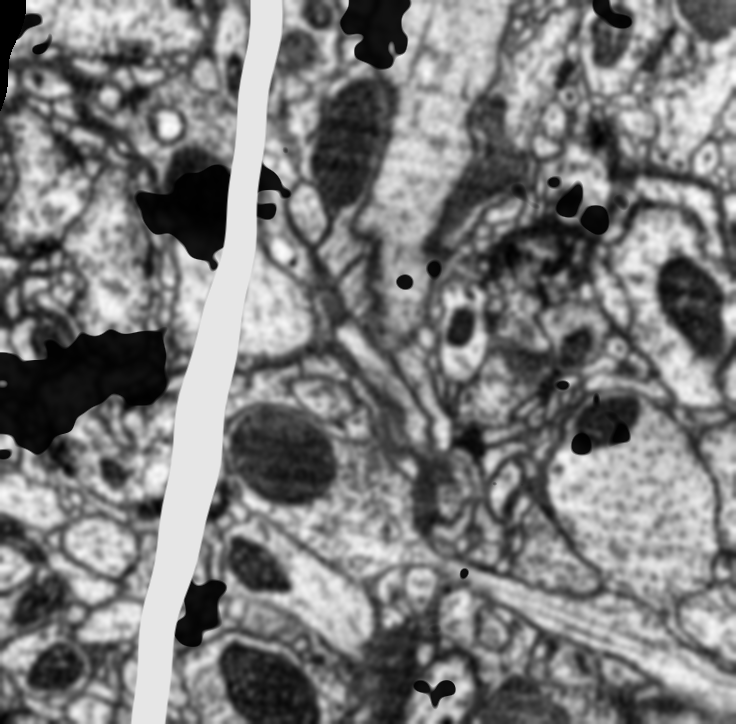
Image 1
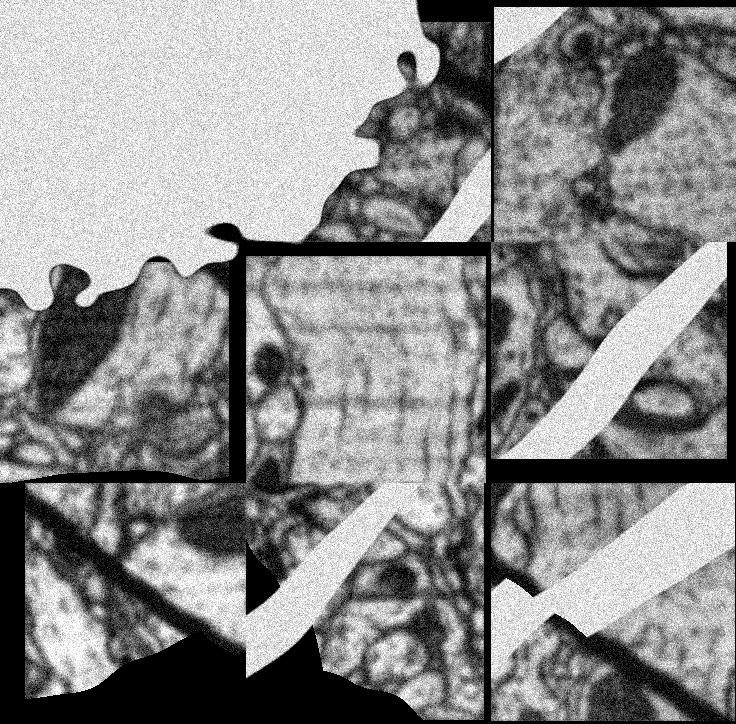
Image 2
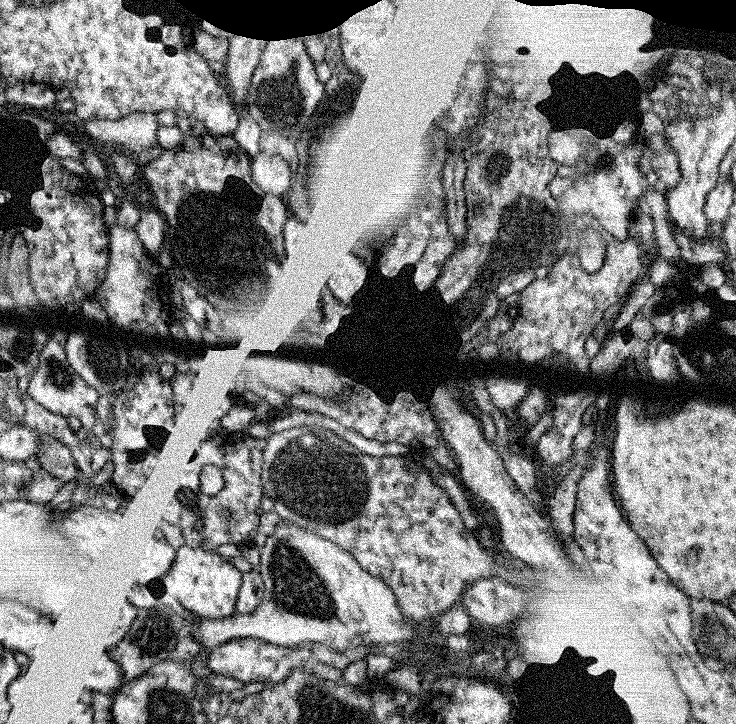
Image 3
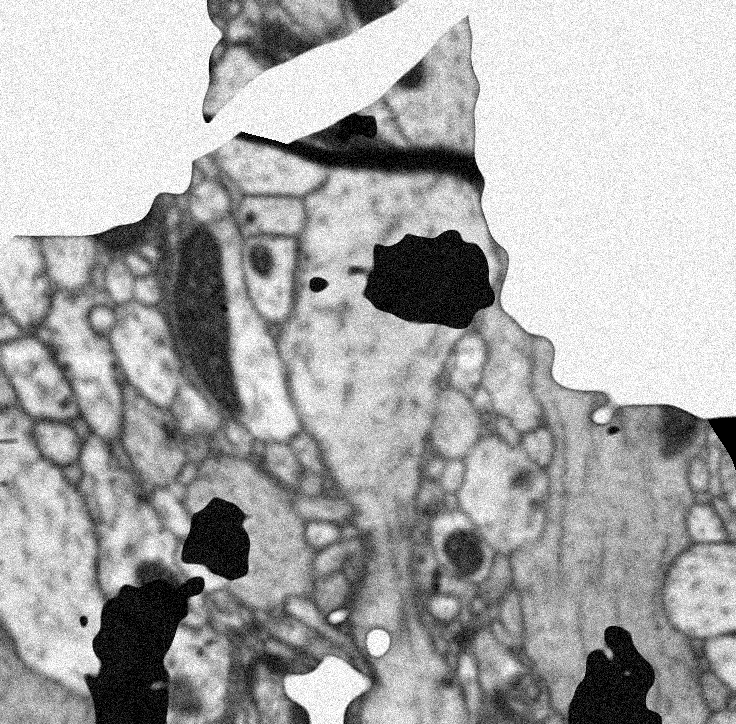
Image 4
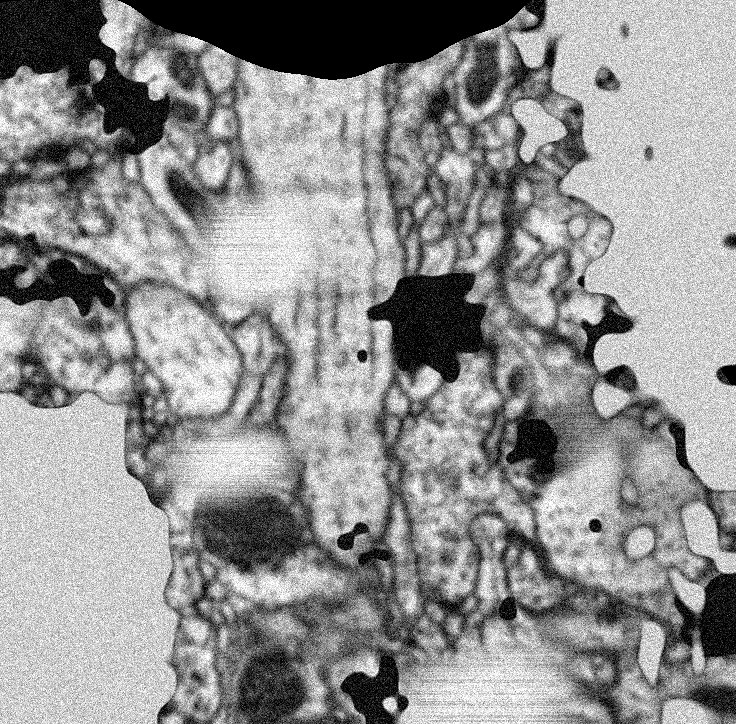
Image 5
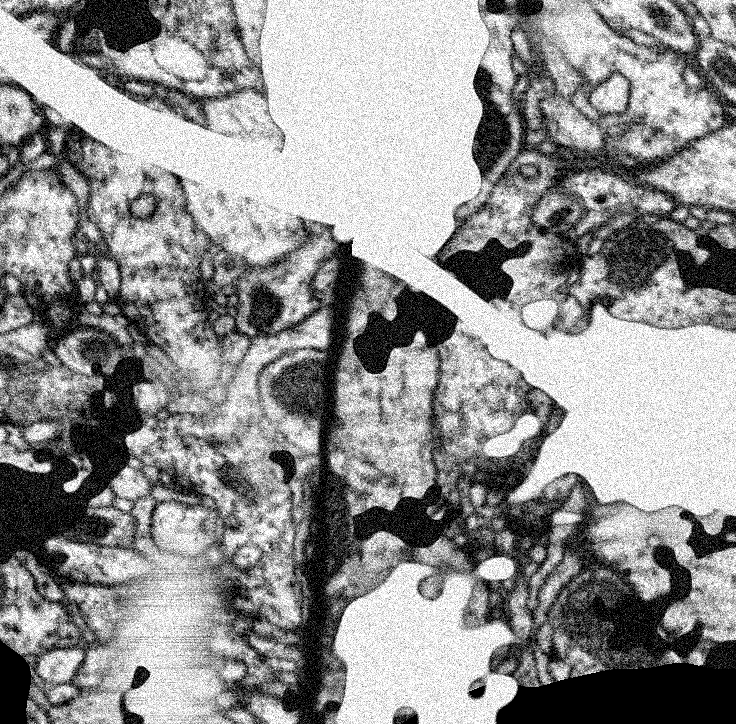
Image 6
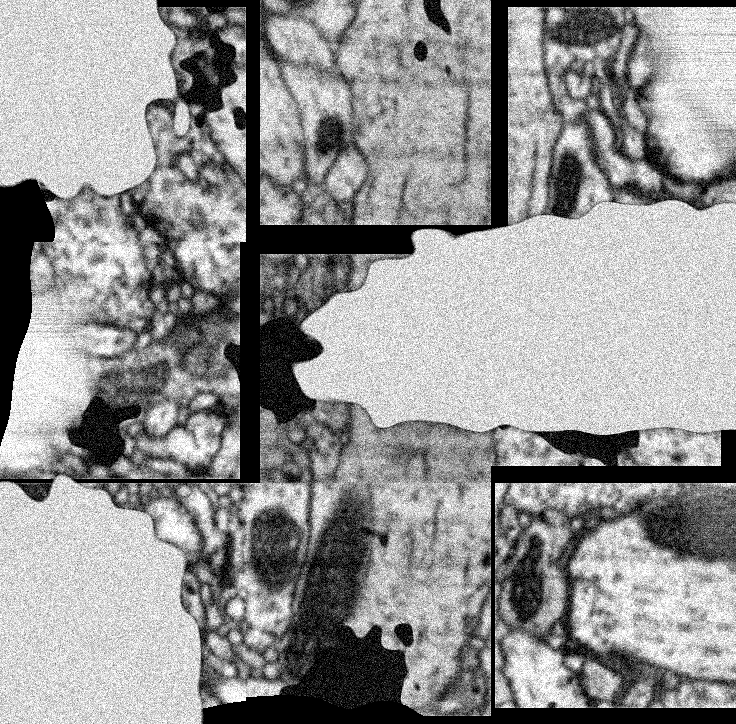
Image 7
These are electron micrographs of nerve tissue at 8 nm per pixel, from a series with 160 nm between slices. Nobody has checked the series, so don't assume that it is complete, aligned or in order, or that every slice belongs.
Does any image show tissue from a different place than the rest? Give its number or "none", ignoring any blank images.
4

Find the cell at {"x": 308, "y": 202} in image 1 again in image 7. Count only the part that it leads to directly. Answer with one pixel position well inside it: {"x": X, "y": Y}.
{"x": 344, "y": 182}

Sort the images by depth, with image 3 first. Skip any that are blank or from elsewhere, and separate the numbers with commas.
3, 1, 5, 6, 2, 7

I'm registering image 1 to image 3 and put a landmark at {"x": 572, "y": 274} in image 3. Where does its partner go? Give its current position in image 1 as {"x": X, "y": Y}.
{"x": 542, "y": 218}

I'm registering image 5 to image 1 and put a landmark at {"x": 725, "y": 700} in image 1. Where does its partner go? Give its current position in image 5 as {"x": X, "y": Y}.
{"x": 734, "y": 679}

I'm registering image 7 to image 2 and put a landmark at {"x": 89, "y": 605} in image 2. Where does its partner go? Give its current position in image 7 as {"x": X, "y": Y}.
{"x": 538, "y": 625}

